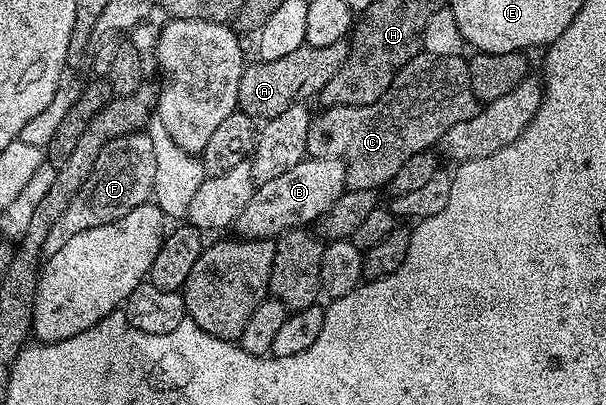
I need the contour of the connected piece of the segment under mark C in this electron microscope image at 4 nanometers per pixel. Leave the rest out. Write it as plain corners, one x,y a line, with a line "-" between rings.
419,53
403,66
406,72
406,84
397,84
394,80
390,91
382,99
368,106
344,106
337,104
331,108
323,107
322,113
315,115
310,122
306,151
316,158
336,158
346,163
348,169
346,183
356,190
378,190
389,185
392,174
412,158
412,154
433,149
456,122
468,122
478,113
480,101
472,94
470,65
462,56
436,56

